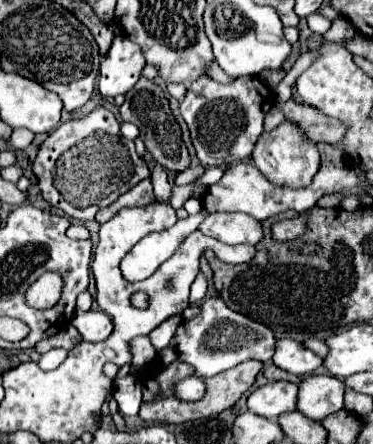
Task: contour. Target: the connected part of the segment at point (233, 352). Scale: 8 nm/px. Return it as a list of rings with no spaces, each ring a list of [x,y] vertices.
[[[220,295],[204,301],[196,317],[184,319],[178,325],[176,335],[168,345],[168,349],[178,355],[180,363],[188,363],[194,369],[192,375],[180,379],[174,385],[174,397],[182,401],[200,401],[200,397],[204,397],[206,393],[204,379],[220,371],[226,371],[230,367],[236,367],[238,363],[244,363],[248,359],[268,363],[274,355],[274,343],[276,343],[276,335],[270,327],[254,319],[248,319],[242,313],[232,311]]]

